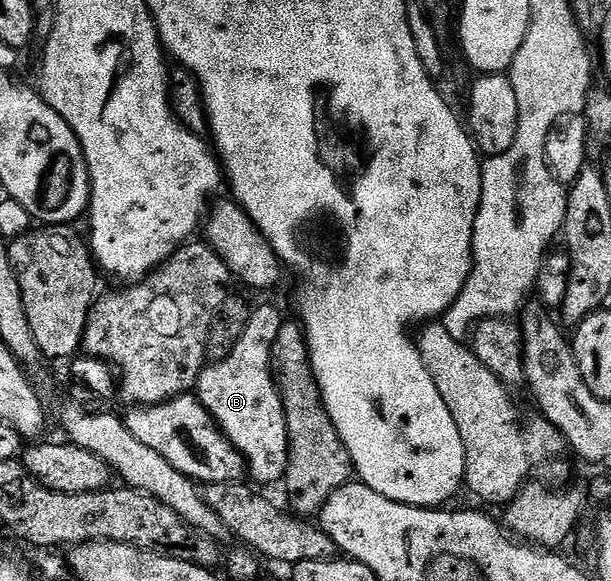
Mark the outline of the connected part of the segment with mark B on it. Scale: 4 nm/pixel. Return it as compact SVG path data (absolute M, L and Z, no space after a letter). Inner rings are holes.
M255 305L248 320L248 328L244 328L244 336L240 336L236 348L232 348L232 352L228 352L226 358L211 361L198 377L196 387L198 401L202 402L206 411L214 417L214 423L222 429L222 435L242 453L249 477L254 477L255 483L281 483L286 477L288 448L290 447L288 424L284 420L284 404L280 400L280 392L276 388L270 367L272 344L276 344L276 336L280 332L283 321L284 315L276 307Z

